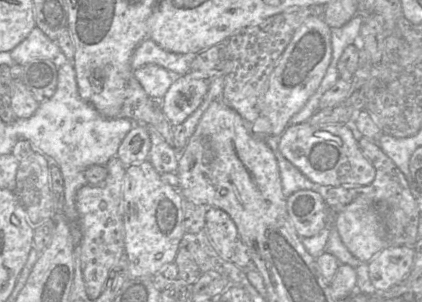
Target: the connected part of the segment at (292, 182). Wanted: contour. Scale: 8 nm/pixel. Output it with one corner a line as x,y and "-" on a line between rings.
270,136
265,142
277,160
282,191
286,198
300,190
314,190
324,196
327,188
313,183
282,155
279,150
279,137

